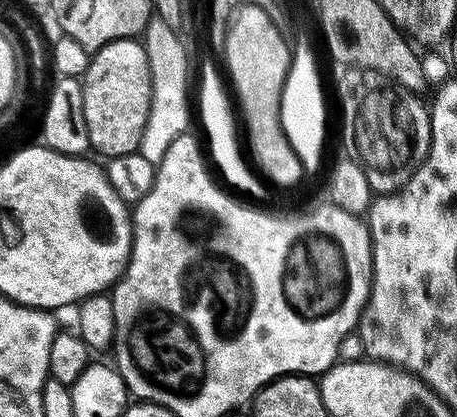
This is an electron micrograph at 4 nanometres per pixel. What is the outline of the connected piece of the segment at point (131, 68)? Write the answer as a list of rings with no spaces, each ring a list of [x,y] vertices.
[[[128,37],[115,39],[90,56],[84,77],[80,78],[83,91],[83,119],[87,119],[87,139],[90,150],[102,153],[105,159],[126,157],[140,150],[143,131],[151,111],[151,71],[144,44]]]

